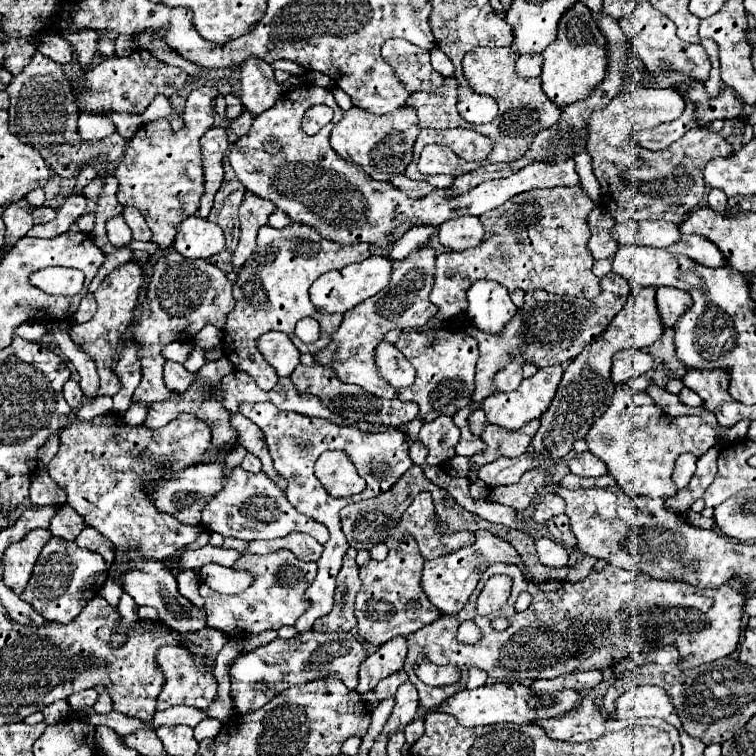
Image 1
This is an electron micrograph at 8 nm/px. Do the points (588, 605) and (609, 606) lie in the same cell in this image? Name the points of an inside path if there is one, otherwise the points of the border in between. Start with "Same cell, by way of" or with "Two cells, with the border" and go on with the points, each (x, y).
Same cell, by way of (602, 609)

